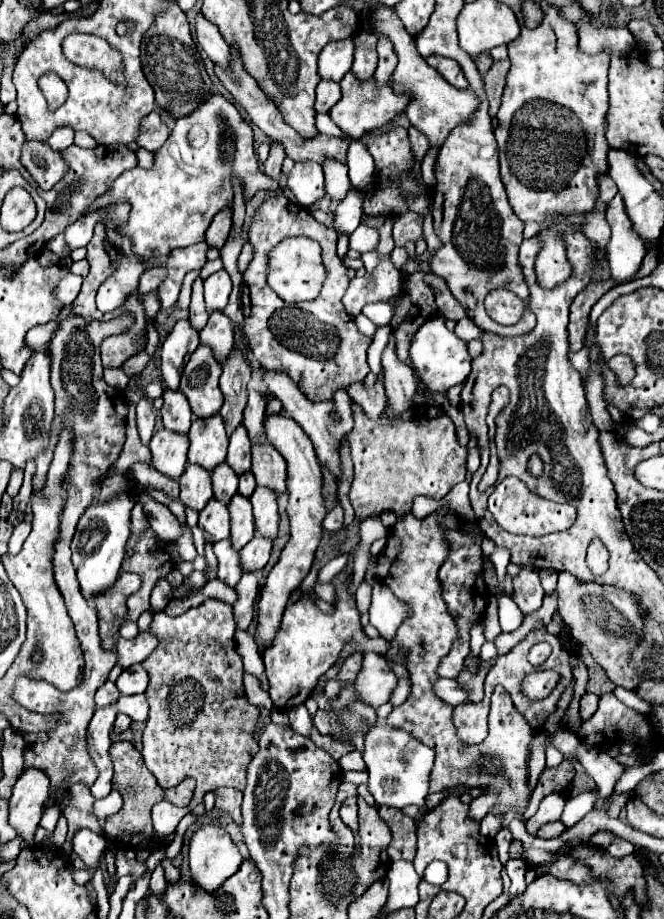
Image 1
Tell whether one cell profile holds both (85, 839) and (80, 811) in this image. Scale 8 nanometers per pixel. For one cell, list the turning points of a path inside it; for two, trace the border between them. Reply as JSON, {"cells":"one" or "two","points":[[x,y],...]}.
{"cells":"two","points":[[73,852],[71,842],[80,829],[91,829],[97,835],[105,837]]}

